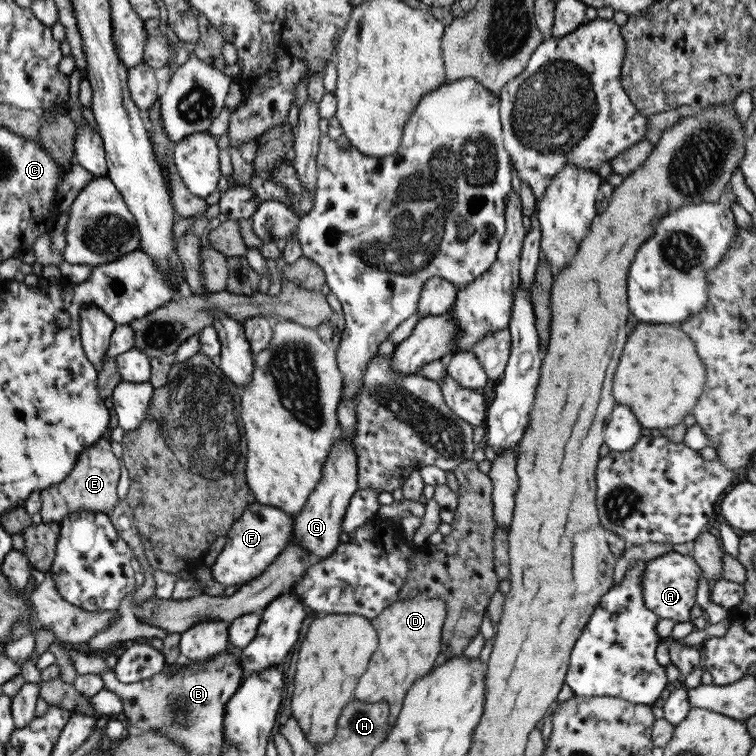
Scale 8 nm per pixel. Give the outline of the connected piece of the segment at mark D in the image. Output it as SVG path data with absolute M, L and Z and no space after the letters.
M414 596L412 600L394 602L371 619L378 633L379 645L371 656L366 674L358 682L355 698L364 702L385 700L389 704L388 722L393 725L412 683L428 674L441 660L441 636L446 617L444 600Z

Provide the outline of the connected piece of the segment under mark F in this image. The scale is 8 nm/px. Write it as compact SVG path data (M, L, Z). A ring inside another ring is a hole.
M253 503L236 523L226 536L226 545L217 559L210 567L214 580L227 586L242 586L258 578L274 560L285 549L292 537L292 520L294 516L274 508L274 506L264 506Z

